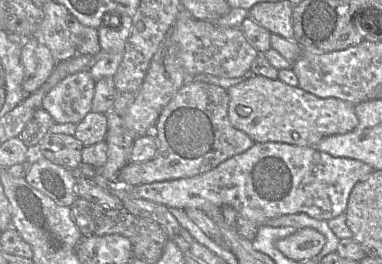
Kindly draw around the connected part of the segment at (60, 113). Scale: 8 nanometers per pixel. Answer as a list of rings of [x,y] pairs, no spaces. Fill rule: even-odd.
[[[89,71],[71,74],[56,84],[44,97],[42,108],[46,110],[55,123],[78,124],[91,111],[95,81]]]

